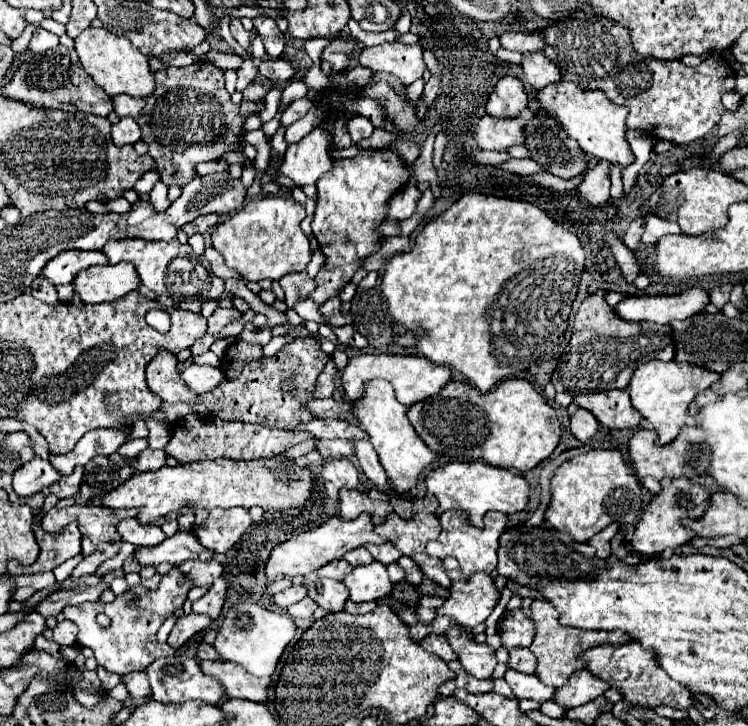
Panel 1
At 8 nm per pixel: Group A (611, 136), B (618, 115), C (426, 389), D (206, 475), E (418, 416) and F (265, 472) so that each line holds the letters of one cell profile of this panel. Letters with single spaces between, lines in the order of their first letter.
A B
C
D F
E

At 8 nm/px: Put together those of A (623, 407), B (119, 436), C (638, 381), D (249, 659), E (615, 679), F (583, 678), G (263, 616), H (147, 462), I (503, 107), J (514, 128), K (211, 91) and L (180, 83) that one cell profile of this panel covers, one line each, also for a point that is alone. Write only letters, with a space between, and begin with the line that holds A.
A
B
C
D G
E
F
H
I
J
K L

